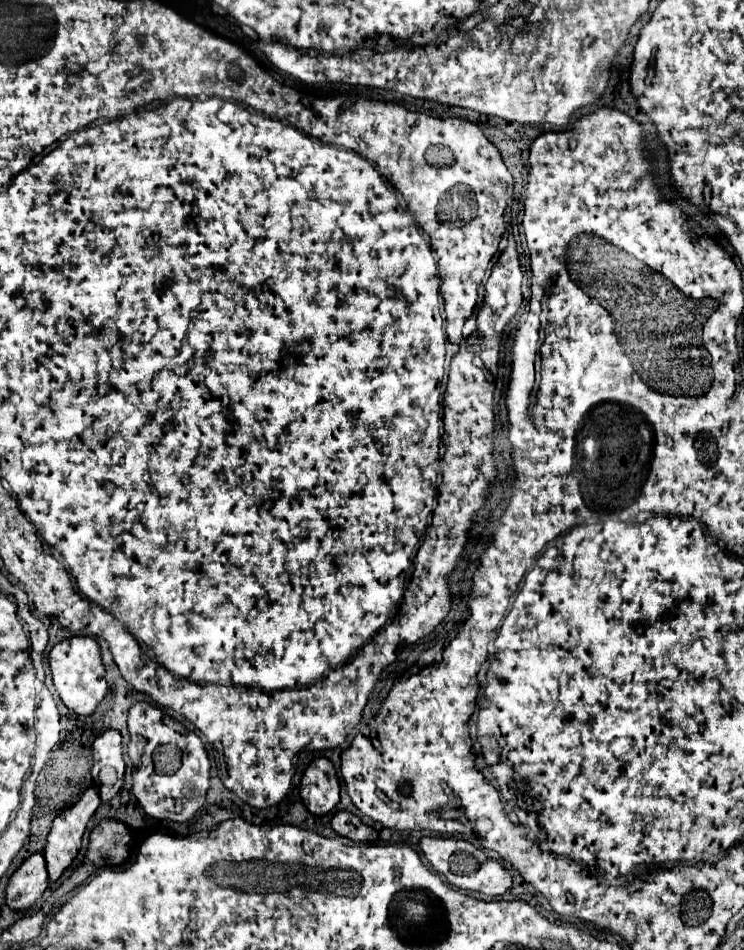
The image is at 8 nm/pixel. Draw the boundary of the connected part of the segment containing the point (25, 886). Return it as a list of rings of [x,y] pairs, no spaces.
[[[32,854],[10,876],[6,904],[10,910],[28,910],[48,888],[48,872],[42,854]]]

